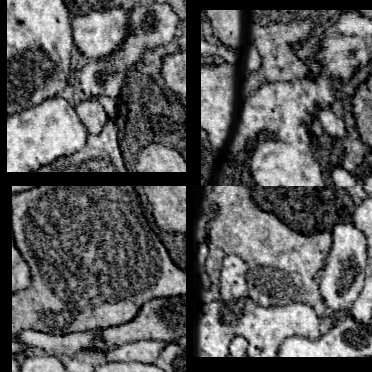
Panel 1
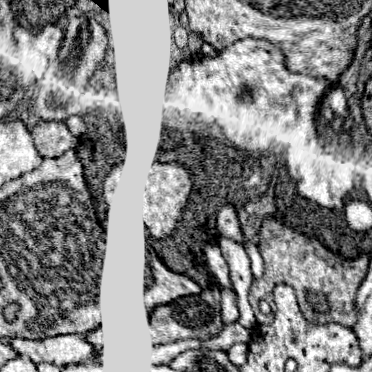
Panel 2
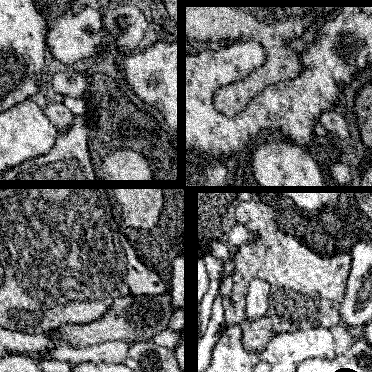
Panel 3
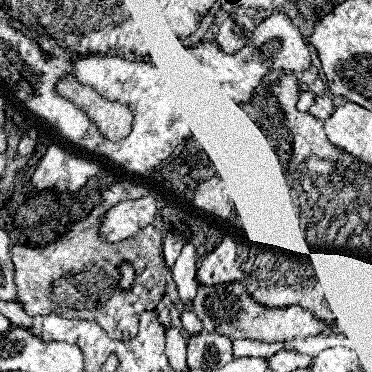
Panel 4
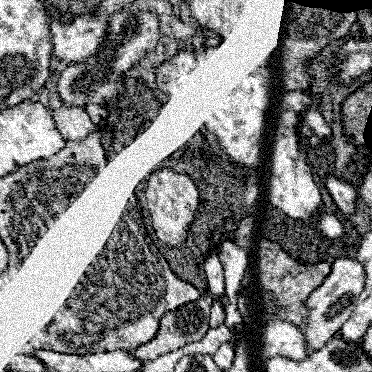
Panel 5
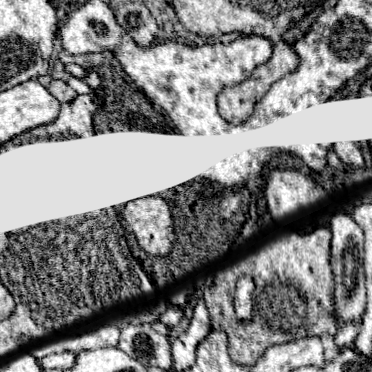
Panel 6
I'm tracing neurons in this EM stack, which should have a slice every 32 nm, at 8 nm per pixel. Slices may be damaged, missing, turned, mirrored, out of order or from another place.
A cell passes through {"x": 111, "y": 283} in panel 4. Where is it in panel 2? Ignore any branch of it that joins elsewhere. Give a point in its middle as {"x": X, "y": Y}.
{"x": 326, "y": 287}

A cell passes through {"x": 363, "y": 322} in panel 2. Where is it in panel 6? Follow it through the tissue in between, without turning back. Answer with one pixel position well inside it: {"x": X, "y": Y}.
{"x": 347, "y": 236}

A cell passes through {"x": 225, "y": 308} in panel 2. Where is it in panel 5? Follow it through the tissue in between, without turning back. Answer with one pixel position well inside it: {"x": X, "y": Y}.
{"x": 217, "y": 316}

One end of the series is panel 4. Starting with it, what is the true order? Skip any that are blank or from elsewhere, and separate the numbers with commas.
4, 6, 3, 1, 5, 2

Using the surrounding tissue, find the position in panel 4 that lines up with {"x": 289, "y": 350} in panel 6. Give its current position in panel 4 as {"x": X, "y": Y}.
{"x": 77, "y": 326}

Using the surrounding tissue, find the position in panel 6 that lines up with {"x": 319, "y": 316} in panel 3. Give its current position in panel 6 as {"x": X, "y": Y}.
{"x": 308, "y": 322}

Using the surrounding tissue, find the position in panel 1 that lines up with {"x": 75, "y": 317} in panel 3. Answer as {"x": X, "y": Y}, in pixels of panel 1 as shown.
{"x": 102, "y": 316}

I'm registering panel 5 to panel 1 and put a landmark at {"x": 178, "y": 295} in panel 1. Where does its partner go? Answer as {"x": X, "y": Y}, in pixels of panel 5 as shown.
{"x": 184, "y": 303}

